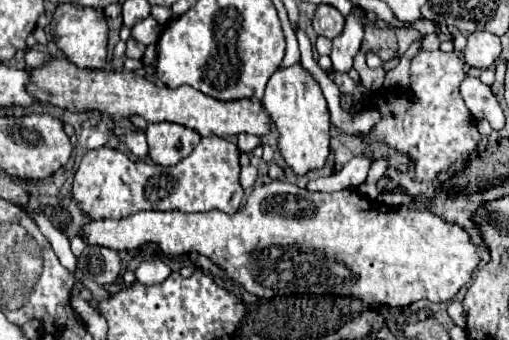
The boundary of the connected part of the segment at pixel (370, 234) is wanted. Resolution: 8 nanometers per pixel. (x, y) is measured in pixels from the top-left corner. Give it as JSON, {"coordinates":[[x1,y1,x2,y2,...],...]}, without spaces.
{"coordinates":[[275,180,255,188,247,200,245,210,225,214,219,210,207,212,137,212,121,220,93,220,85,228,85,242,105,246,111,250,135,250,145,242,155,242,167,256,181,256,199,252,209,256,217,266,225,268,229,278,243,284,259,298,287,296,287,294,335,294,355,296,367,304,377,306,409,306,421,298,431,302,447,302,457,290,469,282,477,266,475,246,465,230,447,224,425,210,407,210,369,202,357,190,339,192,309,192,295,184]]}

